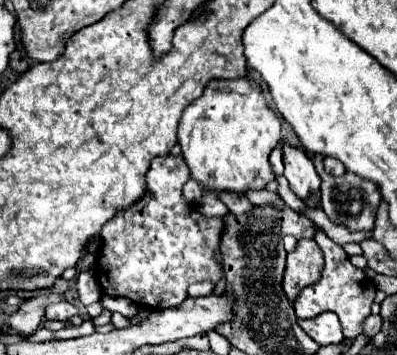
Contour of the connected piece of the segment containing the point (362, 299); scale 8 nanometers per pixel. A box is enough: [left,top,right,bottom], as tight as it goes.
[294,225,376,339]

